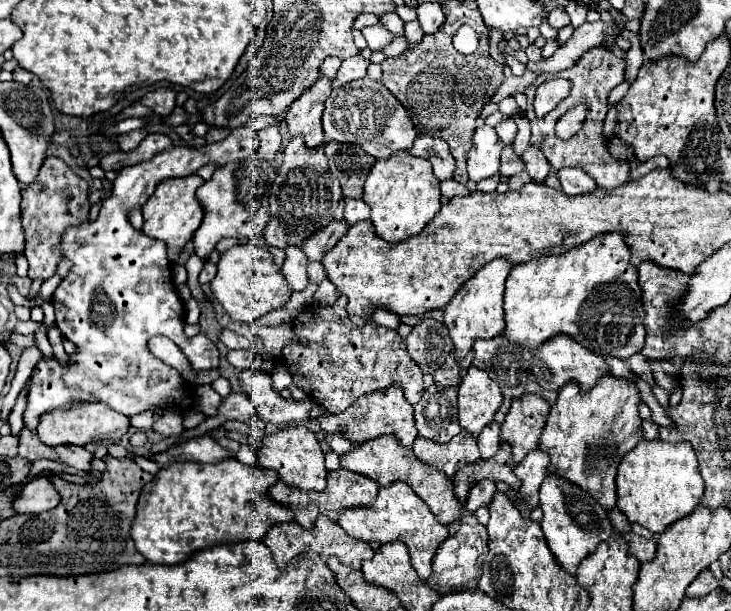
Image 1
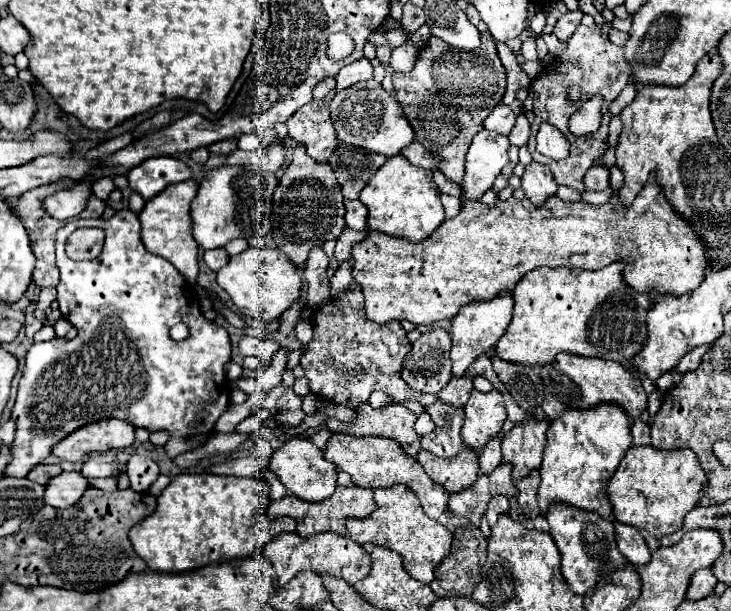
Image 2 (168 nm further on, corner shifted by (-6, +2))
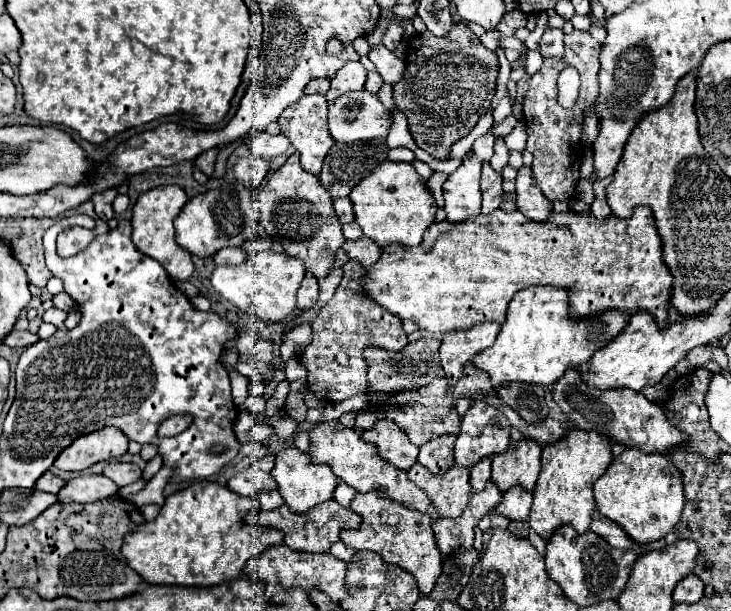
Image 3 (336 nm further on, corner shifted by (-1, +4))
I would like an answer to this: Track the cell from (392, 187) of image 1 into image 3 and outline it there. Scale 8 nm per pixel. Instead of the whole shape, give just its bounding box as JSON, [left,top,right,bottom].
[349,161,435,249]

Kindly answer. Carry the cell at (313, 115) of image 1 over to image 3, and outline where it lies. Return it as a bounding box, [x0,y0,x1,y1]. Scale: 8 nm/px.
[279,94,333,175]

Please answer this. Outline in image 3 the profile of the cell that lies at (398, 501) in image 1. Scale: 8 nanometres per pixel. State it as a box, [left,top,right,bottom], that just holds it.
[341,493,441,595]

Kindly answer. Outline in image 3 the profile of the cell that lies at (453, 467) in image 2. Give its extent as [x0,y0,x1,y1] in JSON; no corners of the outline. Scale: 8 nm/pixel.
[407,463,471,519]

